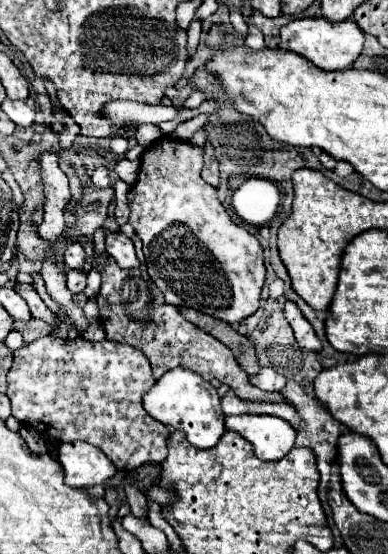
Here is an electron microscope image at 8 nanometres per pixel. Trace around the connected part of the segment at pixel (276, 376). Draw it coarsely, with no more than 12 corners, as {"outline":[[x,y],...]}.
{"outline":[[261,368],[251,382],[261,390],[279,392],[287,378],[273,368]]}

